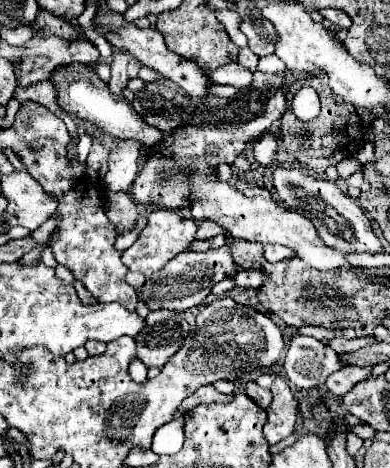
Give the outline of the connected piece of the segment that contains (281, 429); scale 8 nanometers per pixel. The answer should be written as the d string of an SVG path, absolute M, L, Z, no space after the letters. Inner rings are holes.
M272 374L272 404L266 408L268 412L268 422L264 426L264 436L270 444L278 444L284 440L288 434L294 432L296 420L298 420L298 402L280 376Z

